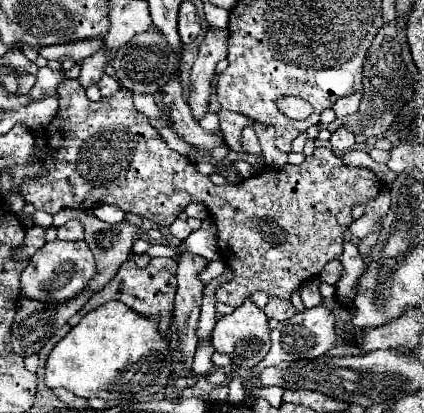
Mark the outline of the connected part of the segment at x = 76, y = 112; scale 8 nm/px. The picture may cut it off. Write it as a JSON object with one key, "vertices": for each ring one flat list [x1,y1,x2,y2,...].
{"vertices":[[65,80,57,88,59,110,53,124,45,130,49,156,41,160,45,172,33,180,21,184,19,194,25,202,33,204,37,210,57,214,63,208,91,210,97,204,115,204,125,212,133,212,151,220,157,226,171,226,175,218,191,202,199,202,209,210,217,226,217,246,221,258,233,268,235,278,217,290,217,300,239,308,255,290,263,290,267,296,279,296,289,300,291,292,299,288,305,280,317,276,329,260,339,260,343,254,343,232,353,222,351,208,355,204,365,204,375,198,381,190,381,180,367,168,353,168,343,164,343,160,331,148,315,148,311,156,299,166,287,164,285,168,265,168,243,184,235,186,215,186,209,176,203,176,195,162,179,152,171,150,159,132,149,126,149,120,133,106,133,94,119,88,113,96,91,102,77,80]]}

